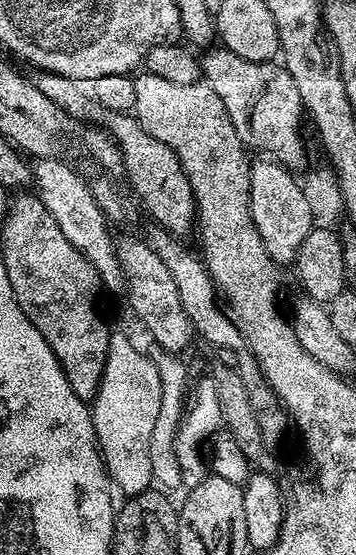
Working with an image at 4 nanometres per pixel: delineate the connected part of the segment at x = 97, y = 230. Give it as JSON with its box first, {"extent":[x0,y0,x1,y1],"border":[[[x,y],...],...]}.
{"extent":[32,156,125,292],"border":[[[56,156],[38,158],[32,166],[34,184],[39,187],[38,197],[45,203],[45,207],[56,219],[61,231],[75,247],[93,264],[99,273],[100,284],[107,290],[119,292],[124,288],[125,276],[116,242],[109,233],[108,218],[100,210],[99,204],[92,195],[87,179],[77,175],[76,171]]]}

